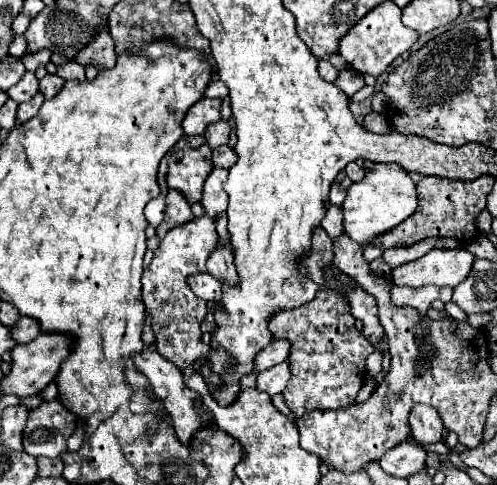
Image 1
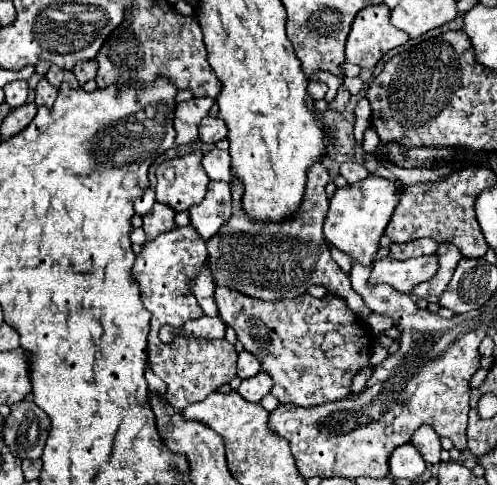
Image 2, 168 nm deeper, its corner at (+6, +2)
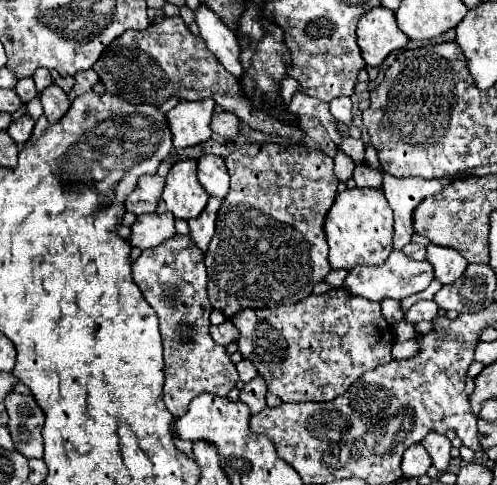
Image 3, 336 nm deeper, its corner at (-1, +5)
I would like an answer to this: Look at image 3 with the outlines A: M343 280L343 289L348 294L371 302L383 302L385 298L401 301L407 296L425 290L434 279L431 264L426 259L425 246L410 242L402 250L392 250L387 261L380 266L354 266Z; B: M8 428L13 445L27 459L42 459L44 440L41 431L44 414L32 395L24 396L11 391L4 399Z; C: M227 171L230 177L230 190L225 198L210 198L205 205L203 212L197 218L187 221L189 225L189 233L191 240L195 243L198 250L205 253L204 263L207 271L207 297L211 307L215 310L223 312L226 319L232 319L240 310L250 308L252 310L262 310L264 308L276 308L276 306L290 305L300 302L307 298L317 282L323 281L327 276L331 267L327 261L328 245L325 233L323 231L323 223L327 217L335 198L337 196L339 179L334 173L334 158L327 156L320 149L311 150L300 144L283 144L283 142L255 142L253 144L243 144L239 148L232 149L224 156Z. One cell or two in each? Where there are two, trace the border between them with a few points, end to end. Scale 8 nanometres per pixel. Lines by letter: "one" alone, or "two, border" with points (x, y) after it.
A: two, border (400, 251), (415, 260), (426, 259)
B: one
C: two, border (221, 199), (215, 215), (214, 231), (205, 253)

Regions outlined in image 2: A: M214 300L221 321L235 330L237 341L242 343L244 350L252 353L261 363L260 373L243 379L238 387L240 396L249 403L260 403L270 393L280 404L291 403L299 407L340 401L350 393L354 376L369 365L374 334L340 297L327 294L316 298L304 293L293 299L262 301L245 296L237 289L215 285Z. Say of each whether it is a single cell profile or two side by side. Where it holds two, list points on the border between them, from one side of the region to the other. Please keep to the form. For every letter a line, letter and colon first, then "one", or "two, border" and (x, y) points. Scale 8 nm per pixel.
A: two, border (261, 370), (272, 379), (271, 392)

